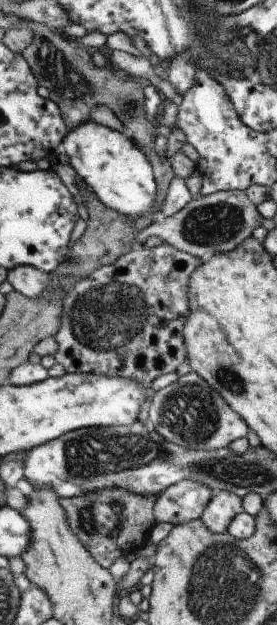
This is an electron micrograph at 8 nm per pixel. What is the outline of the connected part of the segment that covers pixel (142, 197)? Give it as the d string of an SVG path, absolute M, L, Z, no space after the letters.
M85 121L70 131L63 142L65 156L77 175L91 187L105 205L127 217L139 219L157 207L157 179L153 165L135 141L109 127Z

